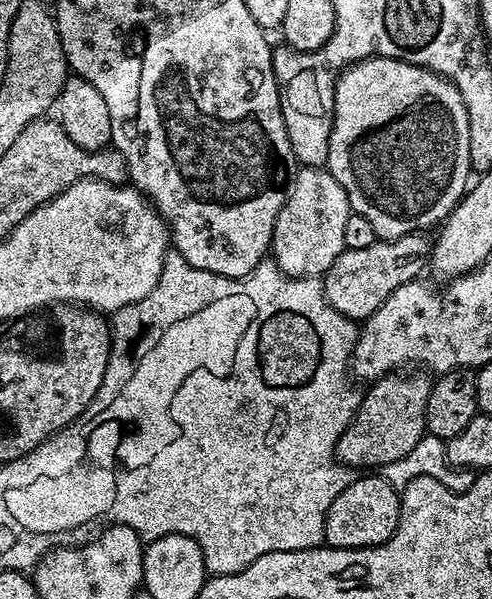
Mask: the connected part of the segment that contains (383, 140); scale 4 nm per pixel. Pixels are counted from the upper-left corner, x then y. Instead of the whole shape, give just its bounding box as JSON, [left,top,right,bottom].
[325,56,472,240]

